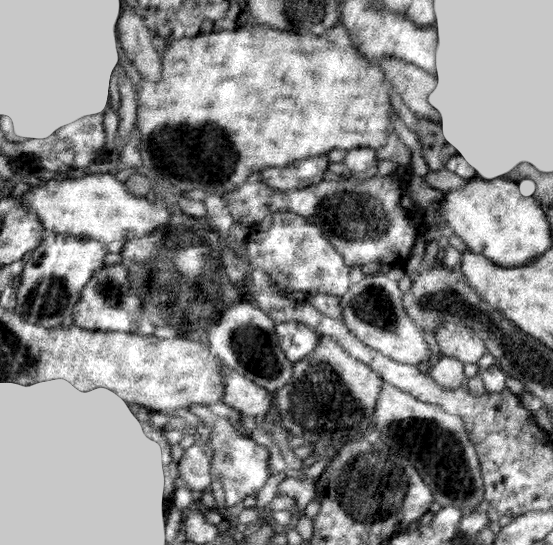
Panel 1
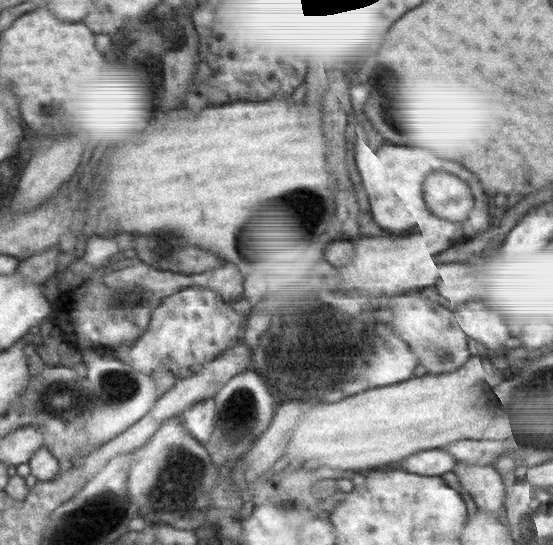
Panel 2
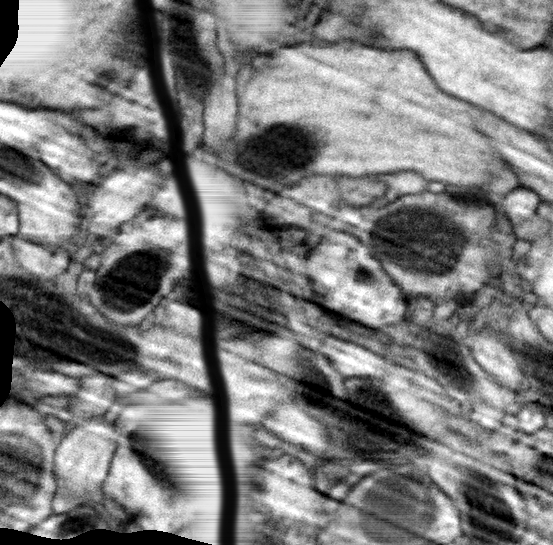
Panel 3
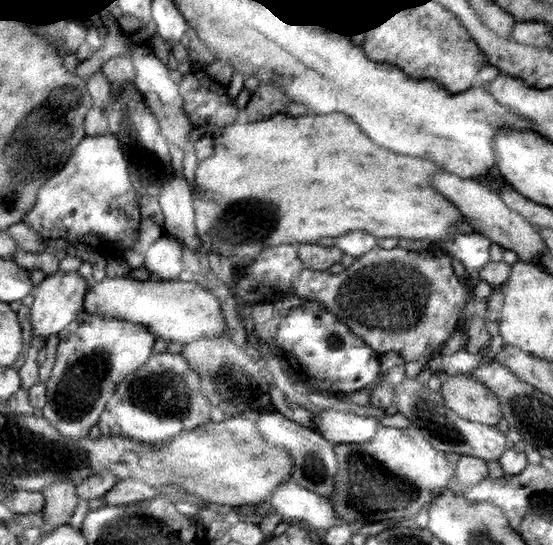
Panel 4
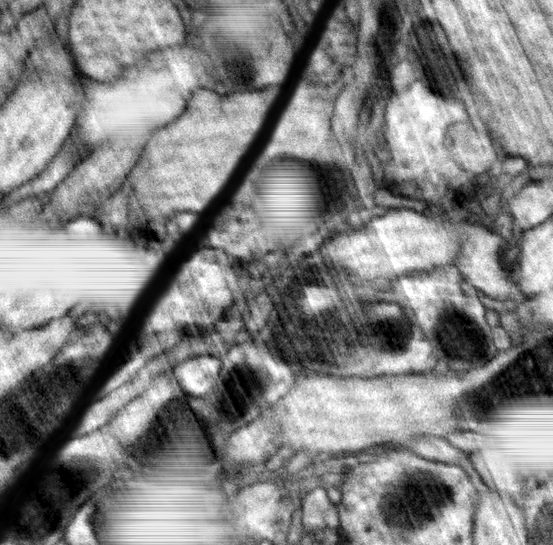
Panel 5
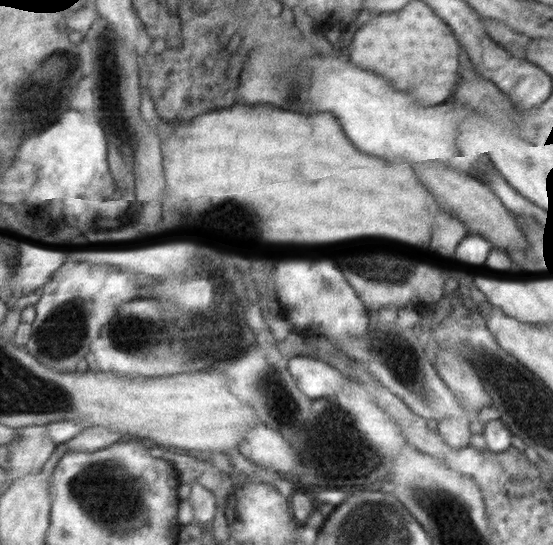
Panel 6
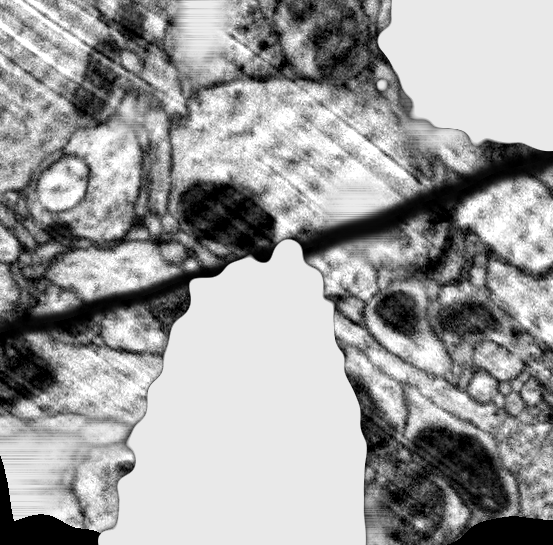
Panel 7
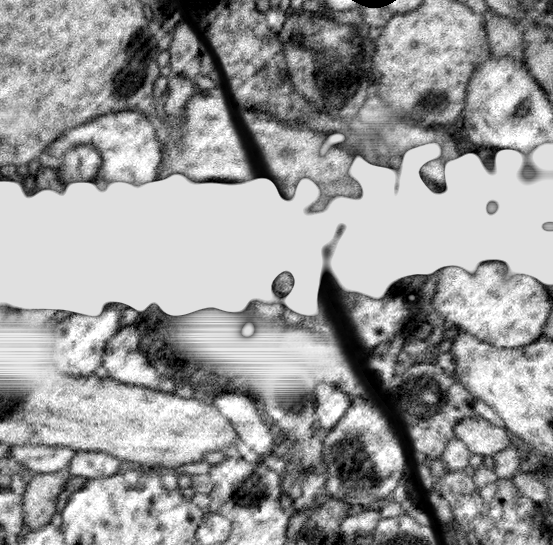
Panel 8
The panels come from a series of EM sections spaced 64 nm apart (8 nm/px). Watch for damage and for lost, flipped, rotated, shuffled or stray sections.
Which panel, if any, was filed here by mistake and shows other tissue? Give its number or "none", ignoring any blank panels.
none

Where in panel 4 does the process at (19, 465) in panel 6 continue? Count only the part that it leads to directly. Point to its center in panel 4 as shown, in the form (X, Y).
(61, 497)

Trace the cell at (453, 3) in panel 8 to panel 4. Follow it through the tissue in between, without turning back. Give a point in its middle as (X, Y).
(422, 36)

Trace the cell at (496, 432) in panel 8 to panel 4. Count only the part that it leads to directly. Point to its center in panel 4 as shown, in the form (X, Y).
(473, 401)

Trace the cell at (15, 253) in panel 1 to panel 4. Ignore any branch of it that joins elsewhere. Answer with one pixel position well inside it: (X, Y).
(59, 298)

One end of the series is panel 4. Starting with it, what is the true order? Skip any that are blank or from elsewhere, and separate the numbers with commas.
4, 3, 6, 5, 1, 7, 2, 8

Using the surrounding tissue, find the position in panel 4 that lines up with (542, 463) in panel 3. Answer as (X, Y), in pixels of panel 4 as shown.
(534, 501)

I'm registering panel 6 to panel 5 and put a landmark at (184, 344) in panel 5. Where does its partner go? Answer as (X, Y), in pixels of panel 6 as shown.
(322, 345)

